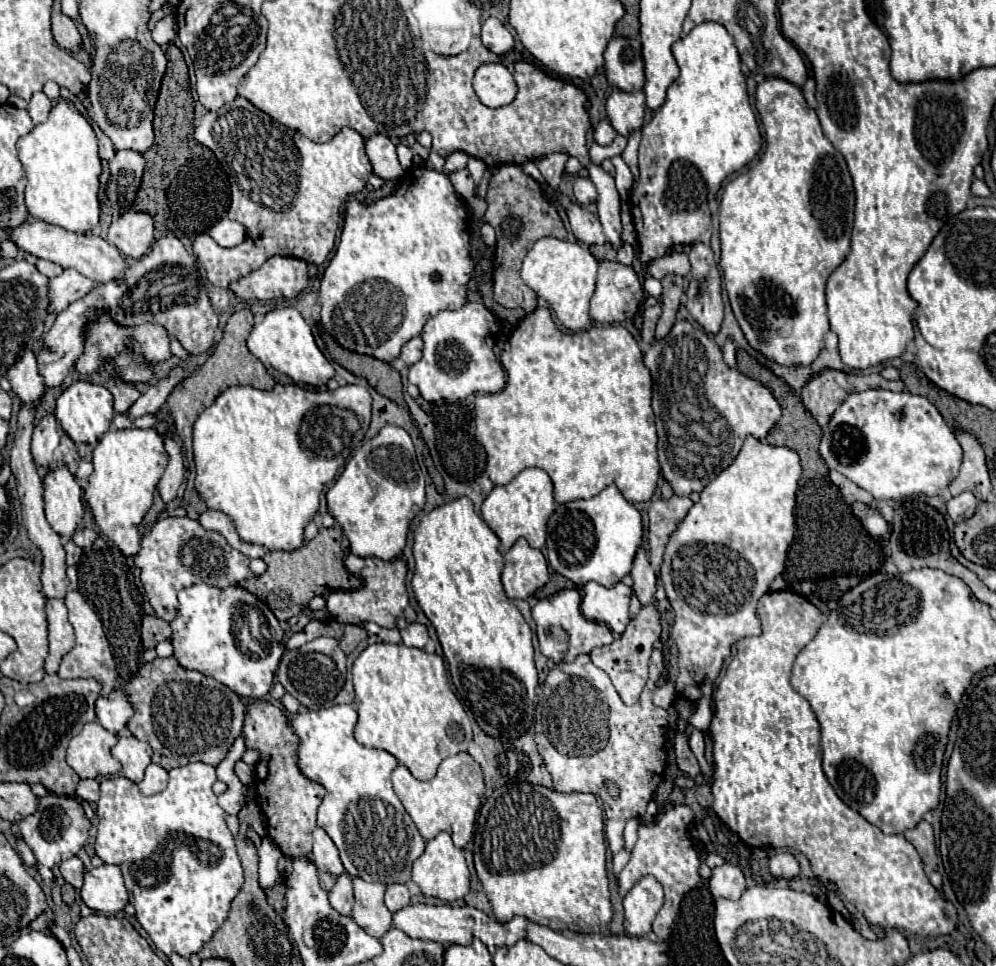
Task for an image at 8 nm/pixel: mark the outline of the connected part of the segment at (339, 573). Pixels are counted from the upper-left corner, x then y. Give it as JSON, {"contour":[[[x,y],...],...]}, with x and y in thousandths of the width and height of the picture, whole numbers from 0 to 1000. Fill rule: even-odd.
{"contour":[[[333,545],[333,555],[325,549],[313,561],[305,563],[295,571],[269,571],[265,576],[265,582],[269,586],[267,592],[263,596],[249,598],[245,602],[245,609],[255,613],[255,617],[259,617],[263,623],[267,623],[279,642],[291,642],[293,638],[299,638],[315,617],[327,615],[331,609],[341,611],[361,609],[363,600],[345,588],[343,559],[345,559],[343,547]],[[329,592],[333,592],[333,596],[329,596]]]}

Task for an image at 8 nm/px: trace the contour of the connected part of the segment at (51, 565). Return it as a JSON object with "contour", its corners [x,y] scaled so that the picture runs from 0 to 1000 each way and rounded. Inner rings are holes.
{"contour":[[[20,418],[18,424],[18,439],[16,439],[16,447],[14,447],[14,455],[12,455],[12,466],[10,466],[10,484],[12,491],[18,499],[18,518],[22,524],[22,540],[26,547],[26,553],[30,557],[30,561],[42,571],[42,613],[46,619],[64,619],[68,613],[68,598],[66,598],[66,571],[64,565],[60,561],[60,555],[50,547],[46,534],[44,534],[44,505],[42,505],[42,495],[40,489],[34,480],[32,468],[30,468],[30,458],[32,458],[32,445],[34,445],[34,431],[36,431],[36,422],[34,420],[26,420]]]}

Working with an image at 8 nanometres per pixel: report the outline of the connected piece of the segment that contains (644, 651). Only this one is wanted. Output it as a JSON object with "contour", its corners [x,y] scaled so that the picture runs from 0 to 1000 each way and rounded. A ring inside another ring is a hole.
{"contour":[[[655,625],[653,629],[645,629],[641,640],[633,642],[627,656],[620,663],[616,663],[610,669],[596,671],[596,675],[592,675],[592,681],[596,683],[596,687],[600,687],[600,692],[604,692],[612,700],[620,720],[629,731],[639,729],[643,723],[643,716],[651,704],[651,681],[661,660],[663,660],[663,644],[659,640],[659,629]]]}

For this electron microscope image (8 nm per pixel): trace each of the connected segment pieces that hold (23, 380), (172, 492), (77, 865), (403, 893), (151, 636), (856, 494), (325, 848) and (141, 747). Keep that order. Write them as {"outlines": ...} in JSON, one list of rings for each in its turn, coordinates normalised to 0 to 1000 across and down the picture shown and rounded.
{"outlines":[[[[26,356],[22,358],[20,371],[8,381],[8,395],[20,414],[34,418],[34,414],[42,410],[42,389],[38,389],[36,369]]],[[[167,453],[165,460],[167,460],[167,468],[171,472],[171,478],[165,487],[165,493],[159,499],[159,509],[165,518],[165,522],[171,522],[177,516],[177,509],[185,497],[185,472],[181,470],[183,464],[181,464],[179,455]]],[[[78,886],[64,890],[60,894],[60,903],[62,903],[62,907],[68,915],[72,915],[74,919],[82,919],[82,915],[84,915],[84,894]]],[[[392,915],[388,919],[388,938],[390,942],[400,942],[406,940],[412,934],[412,923],[408,915]]],[[[145,638],[142,660],[145,671],[155,671],[161,663],[171,663],[171,646],[159,638]]],[[[835,487],[835,489],[833,489],[833,497],[843,505],[843,509],[847,511],[847,518],[849,518],[851,522],[855,522],[855,520],[878,522],[878,516],[876,516],[876,511],[873,511],[873,509],[865,507],[863,503],[859,503],[857,499],[853,499],[849,493],[845,493],[843,489]]],[[[323,857],[315,859],[313,890],[319,896],[319,901],[323,901],[323,903],[331,903],[331,905],[337,905],[337,907],[345,905],[341,886],[339,886],[339,878],[335,878],[335,872],[331,870],[331,865]]],[[[122,762],[112,774],[112,783],[122,791],[120,801],[139,812],[145,803],[147,793],[151,791],[153,774],[149,768],[141,768],[135,762]]]]}

